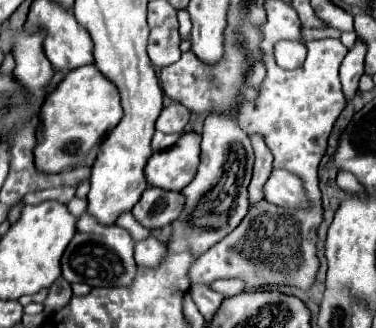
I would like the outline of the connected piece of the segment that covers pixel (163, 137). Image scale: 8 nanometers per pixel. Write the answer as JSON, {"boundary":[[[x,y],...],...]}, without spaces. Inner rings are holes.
{"boundary":[[[155,132],[153,136],[153,142],[151,142],[151,148],[153,150],[165,150],[169,146],[173,146],[177,142],[177,134],[163,134],[163,132]]]}

